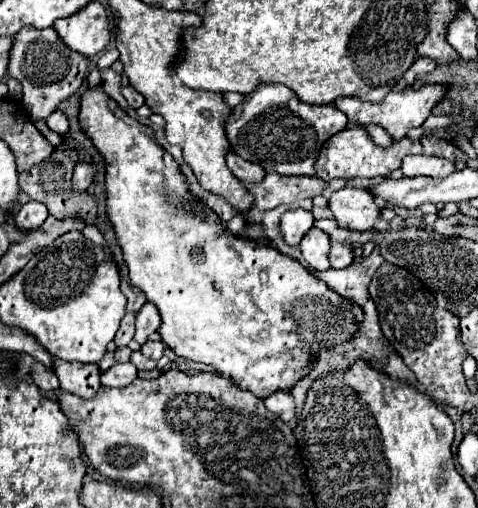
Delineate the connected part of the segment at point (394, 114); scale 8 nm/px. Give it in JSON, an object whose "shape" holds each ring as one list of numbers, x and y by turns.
{"shape":[[424,83,418,89,414,89,410,85,404,91,390,91,380,103,368,103,368,101,362,101,360,97,344,97,344,99,336,99,334,105,348,115,350,123,358,123,358,125,378,123,378,125,382,125,390,133,392,139,398,141,398,139,402,139,406,135,408,129,420,127,428,119,428,115,432,113,432,107,442,101,446,89,448,87,440,85,440,83]]}

